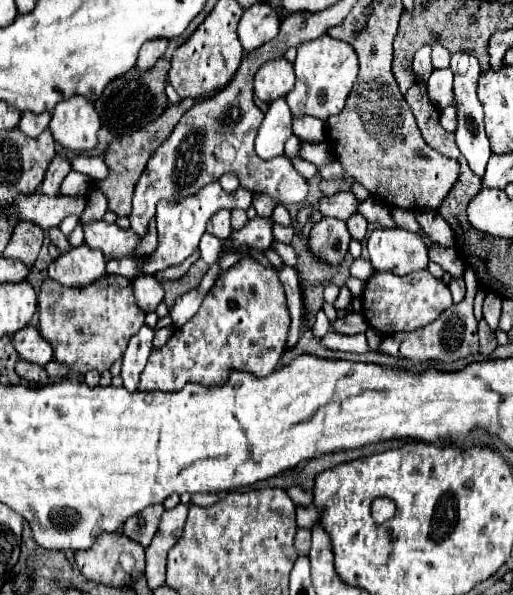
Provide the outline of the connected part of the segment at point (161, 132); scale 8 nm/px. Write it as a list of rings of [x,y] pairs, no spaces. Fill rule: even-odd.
[[[195,97],[195,99],[181,99],[177,105],[169,103],[167,109],[161,113],[161,117],[153,123],[149,123],[147,127],[143,129],[137,129],[135,133],[131,135],[125,135],[125,137],[119,137],[119,139],[113,139],[109,143],[109,147],[105,149],[103,153],[103,161],[109,169],[109,175],[105,179],[95,179],[95,187],[99,191],[105,193],[107,201],[109,201],[109,209],[115,211],[117,215],[131,215],[131,199],[133,199],[133,189],[135,189],[135,183],[139,179],[139,175],[143,173],[149,157],[155,153],[155,149],[171,135],[173,127],[179,123],[179,119],[193,107],[197,105],[199,101],[203,101],[205,97]]]

